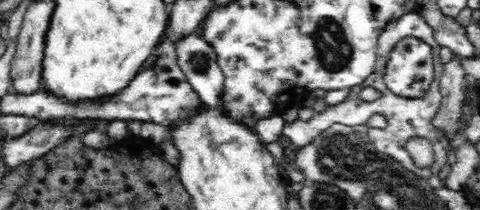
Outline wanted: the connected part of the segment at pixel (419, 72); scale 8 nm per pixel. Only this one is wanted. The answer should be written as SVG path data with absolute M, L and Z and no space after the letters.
M415 36L399 39L391 48L383 79L395 95L411 100L423 97L434 80L431 46Z

